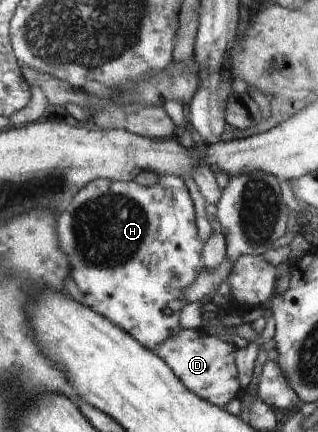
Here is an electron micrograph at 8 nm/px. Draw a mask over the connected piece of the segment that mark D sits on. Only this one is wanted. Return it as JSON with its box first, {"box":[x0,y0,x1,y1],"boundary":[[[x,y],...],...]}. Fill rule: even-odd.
{"box":[154,329,241,408],"boundary":[[[182,329],[178,335],[170,337],[162,343],[154,352],[172,369],[172,372],[185,384],[188,390],[197,394],[210,404],[225,408],[230,400],[241,394],[238,382],[238,370],[234,363],[237,348],[223,340],[219,340],[216,335],[206,334],[200,330]]]}

